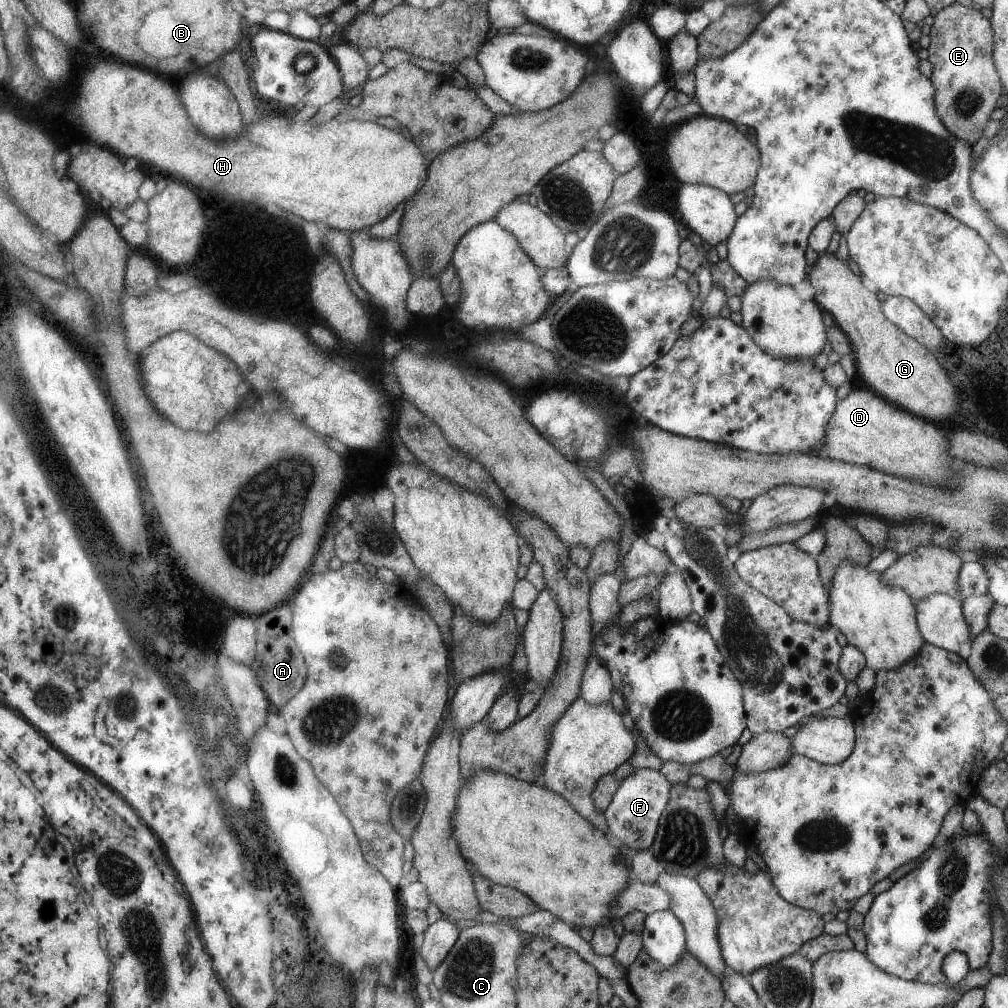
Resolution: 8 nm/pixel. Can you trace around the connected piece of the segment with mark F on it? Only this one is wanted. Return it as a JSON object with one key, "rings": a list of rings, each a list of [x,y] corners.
{"rings":[[[637,768],[631,775],[620,783],[620,788],[614,793],[612,802],[604,810],[607,816],[608,826],[611,828],[609,836],[617,843],[628,846],[632,852],[638,850],[648,850],[655,840],[660,817],[662,816],[666,804],[670,798],[671,781],[663,774],[662,771],[654,769]]]}

